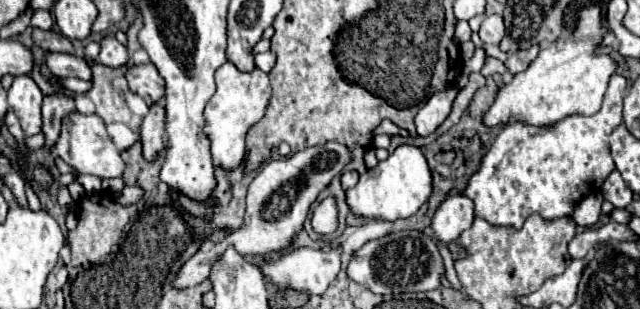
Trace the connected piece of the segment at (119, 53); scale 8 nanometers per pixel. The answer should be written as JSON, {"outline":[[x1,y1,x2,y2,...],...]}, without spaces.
{"outline":[[106,37,102,39,102,51,100,51,100,63,106,65,106,67,112,67,112,69,118,69,118,67,124,67,128,63,128,51,122,43,118,43,114,37]]}

